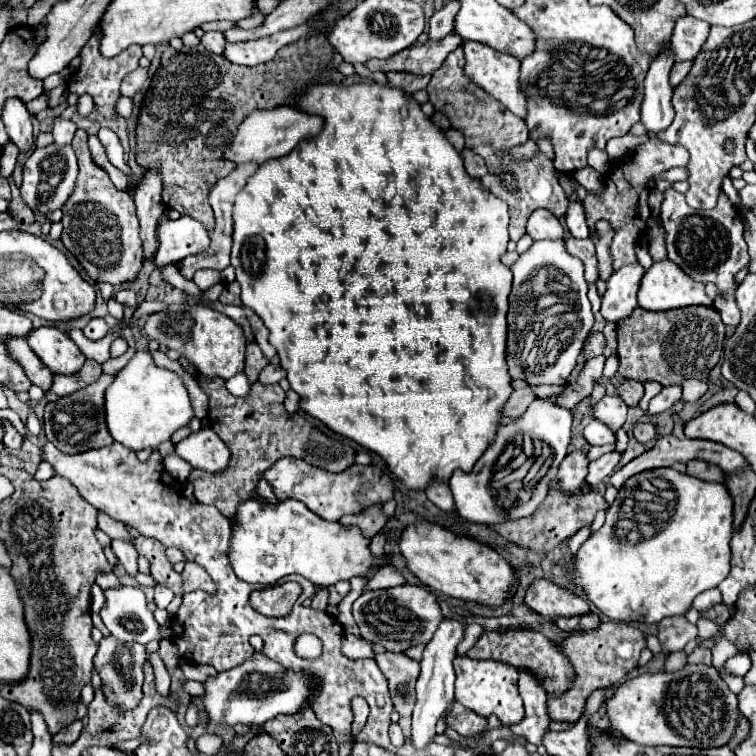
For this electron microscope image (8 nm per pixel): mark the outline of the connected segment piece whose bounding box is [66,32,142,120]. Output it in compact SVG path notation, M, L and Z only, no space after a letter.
M94 32L92 38L86 42L86 46L80 50L80 58L82 58L82 64L80 68L70 76L70 80L66 82L66 88L68 92L74 92L78 96L82 94L90 94L94 104L96 104L96 112L100 116L104 116L106 120L116 120L118 114L116 114L116 102L120 100L120 84L122 84L122 78L126 74L130 74L132 70L138 68L138 60L142 58L142 48L138 44L132 44L128 46L122 54L114 56L114 58L104 58L98 50L100 46L100 38L102 38L102 32Z

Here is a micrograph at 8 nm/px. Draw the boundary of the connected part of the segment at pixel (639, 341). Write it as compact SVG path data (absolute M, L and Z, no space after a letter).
M686 306L682 310L668 310L662 314L654 314L642 308L636 308L628 318L618 322L618 360L620 368L618 374L612 378L612 384L616 386L624 378L634 378L638 382L654 380L662 386L668 384L682 384L690 378L706 380L710 370L720 362L722 356L722 344L724 344L724 322L720 318L720 312L714 306Z

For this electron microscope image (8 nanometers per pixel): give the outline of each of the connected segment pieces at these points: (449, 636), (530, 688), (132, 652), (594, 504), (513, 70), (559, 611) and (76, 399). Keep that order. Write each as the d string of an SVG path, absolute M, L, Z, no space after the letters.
M444 618L434 634L434 638L426 644L424 656L422 656L422 672L416 682L416 706L412 712L412 736L410 742L416 750L426 750L436 736L436 722L440 716L450 708L454 702L454 668L452 660L456 658L456 648L464 640L464 628L466 624L460 622L458 618Z
M518 668L518 674L520 674L518 684L522 690L526 716L522 722L510 726L510 730L538 746L542 740L542 734L548 730L548 722L550 722L550 716L546 714L546 692L542 688L542 682L538 678L534 678L534 674L530 674L530 670Z
M114 636L102 638L98 654L94 656L94 668L102 678L102 690L106 702L118 710L134 710L142 700L142 682L144 682L144 662L146 648L138 642L118 642Z
M550 488L550 494L546 496L546 500L538 506L538 510L532 516L498 524L498 526L494 526L494 530L500 532L508 542L514 542L514 544L526 546L526 548L534 548L540 552L548 552L554 546L558 546L560 542L572 538L584 526L592 524L596 512L600 512L600 510L608 510L608 504L606 504L604 496L600 496L598 492L588 492L586 496L576 494L576 498L566 498L566 494L558 494L558 490Z
M462 40L460 46L462 46L464 58L466 58L464 74L474 84L478 84L484 92L488 92L492 98L496 98L498 102L502 102L508 110L512 110L516 116L524 118L524 114L526 114L526 98L522 98L520 82L518 82L518 66L520 66L520 60L514 58L514 56L510 56L510 54L498 52L492 46L484 46L484 44L472 42L472 40Z
M536 578L528 586L526 604L538 614L542 614L546 620L552 620L556 616L586 614L592 610L584 598L548 578Z
M102 374L96 382L88 384L86 388L62 396L56 402L48 402L46 410L44 410L44 430L46 430L46 438L62 452L66 454L78 454L80 450L92 450L92 448L102 448L112 444L114 440L110 438L108 430L106 430L106 422L104 422L104 404L102 404L102 396L104 390L110 386L110 382L114 380L114 376Z

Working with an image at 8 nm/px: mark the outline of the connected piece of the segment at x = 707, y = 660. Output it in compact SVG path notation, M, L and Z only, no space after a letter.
M696 646L694 652L688 656L688 662L690 664L712 664L712 652L708 648L702 648L702 646Z

